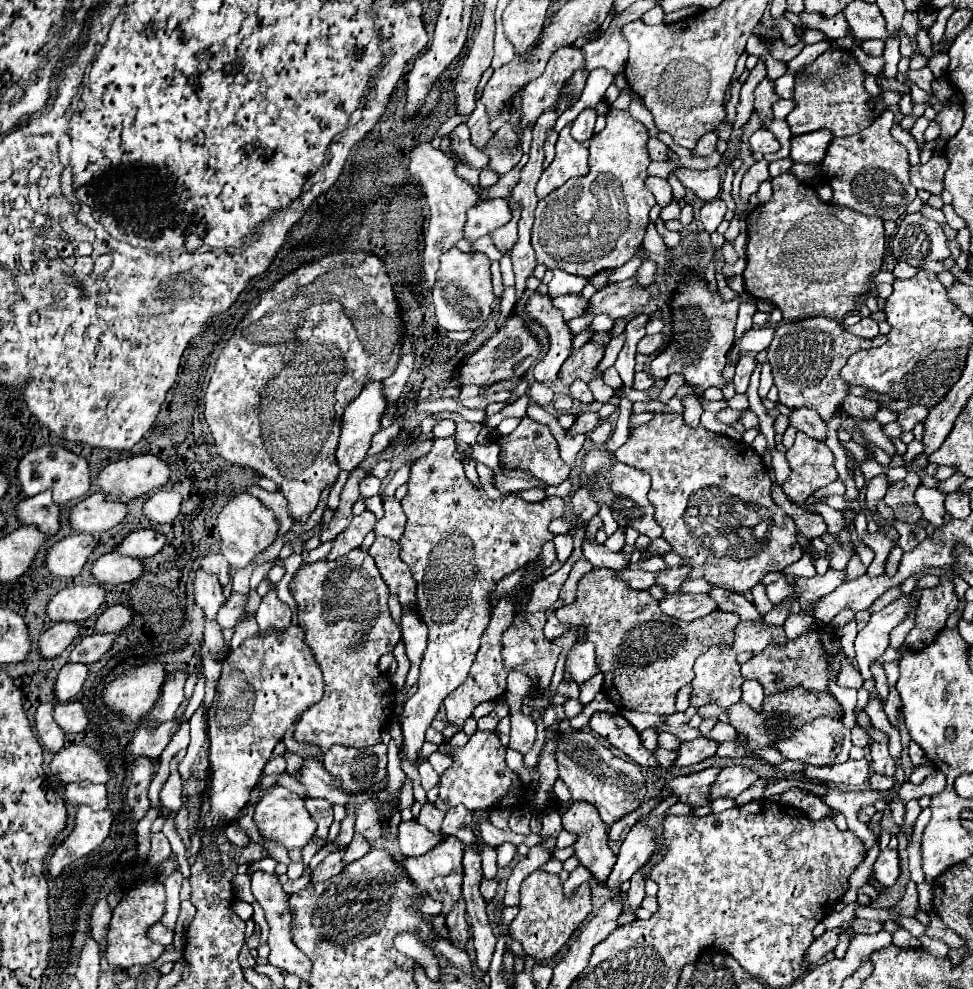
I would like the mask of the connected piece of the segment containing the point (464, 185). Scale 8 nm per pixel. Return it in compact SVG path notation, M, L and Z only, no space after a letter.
M422 142L422 144L412 146L406 152L406 158L408 158L408 170L420 182L420 186L426 194L428 206L430 206L430 214L432 214L428 229L424 234L424 264L422 264L424 282L428 288L432 288L434 280L436 280L436 272L438 272L438 258L440 258L440 254L450 250L462 238L466 212L468 212L468 208L472 208L476 204L478 194L476 194L474 186L470 186L466 180L456 176L452 160L448 160L440 150L432 148L432 144Z

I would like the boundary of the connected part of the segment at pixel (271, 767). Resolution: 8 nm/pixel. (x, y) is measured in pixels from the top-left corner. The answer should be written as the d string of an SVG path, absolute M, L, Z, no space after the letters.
M272 756L268 760L268 764L264 766L264 774L276 774L276 772L284 772L286 770L286 762L282 756Z

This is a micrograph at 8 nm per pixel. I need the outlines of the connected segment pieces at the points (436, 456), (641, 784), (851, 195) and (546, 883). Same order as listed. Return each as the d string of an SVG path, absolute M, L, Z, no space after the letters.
M434 438L432 450L412 466L408 494L402 500L402 508L408 516L408 522L400 540L400 558L410 566L412 578L418 584L418 608L424 624L430 630L428 648L420 664L418 692L404 704L404 712L400 716L400 728L404 736L400 754L402 758L412 760L412 764L418 764L420 750L424 744L424 732L430 728L430 722L438 714L442 700L464 682L474 662L476 650L480 646L480 636L490 620L492 610L488 604L488 594L494 590L496 580L534 560L540 554L542 546L554 538L554 534L548 530L548 524L554 518L560 518L564 512L562 498L546 498L540 504L532 504L516 496L506 496L504 500L496 502L488 500L484 492L478 492L470 484L470 480L464 474L462 462L454 458L454 450L454 438Z
M558 732L554 756L558 762L558 778L568 786L572 800L586 800L594 804L606 824L634 812L646 796L646 782L640 766L620 758L616 752L598 742L592 732Z
M886 110L872 126L860 134L834 138L828 146L828 154L820 162L822 176L832 188L832 202L842 204L864 216L878 216L882 220L898 220L904 216L906 206L916 198L916 188L908 180L908 152L900 146L892 134L894 112Z
M544 870L532 872L528 878L524 878L520 888L520 912L510 924L510 936L518 940L524 948L524 952L538 962L550 960L558 954L558 950L568 942L568 938L574 934L574 930L584 922L584 918L592 912L592 890L590 884L582 884L576 890L576 896L572 900L566 900L562 896L562 884L556 874L548 874Z

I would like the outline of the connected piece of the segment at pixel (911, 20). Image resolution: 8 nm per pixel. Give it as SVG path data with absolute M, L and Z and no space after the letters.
M906 12L904 14L902 30L906 32L906 36L908 36L910 40L916 40L916 34L918 34L918 30L920 30L920 20L918 20L918 12Z

